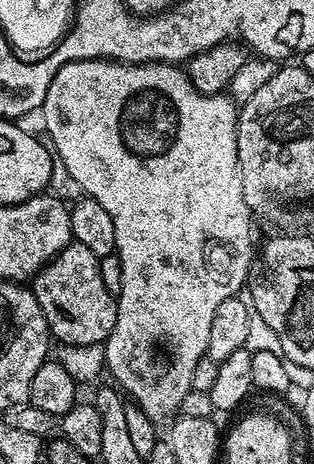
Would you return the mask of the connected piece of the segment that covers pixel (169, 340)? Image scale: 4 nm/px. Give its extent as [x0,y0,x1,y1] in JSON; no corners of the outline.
[41,60,253,421]

